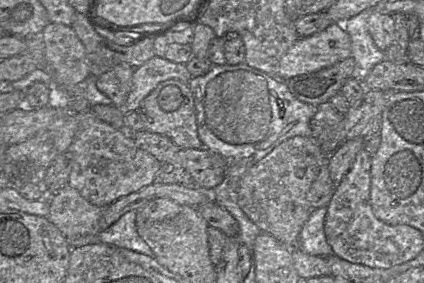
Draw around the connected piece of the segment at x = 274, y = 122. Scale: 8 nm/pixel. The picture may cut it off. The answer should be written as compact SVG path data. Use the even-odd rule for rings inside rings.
M246 63L237 65L213 65L202 76L192 77L188 82L194 96L197 116L198 135L203 147L221 155L226 161L226 169L222 182L212 190L206 191L210 197L231 213L239 224L238 238L250 249L254 256L254 244L262 232L259 227L243 212L238 204L239 182L242 176L256 162L265 157L277 145L294 136L312 136L311 120L317 112L317 106L297 99L289 90L287 80L251 67Z

